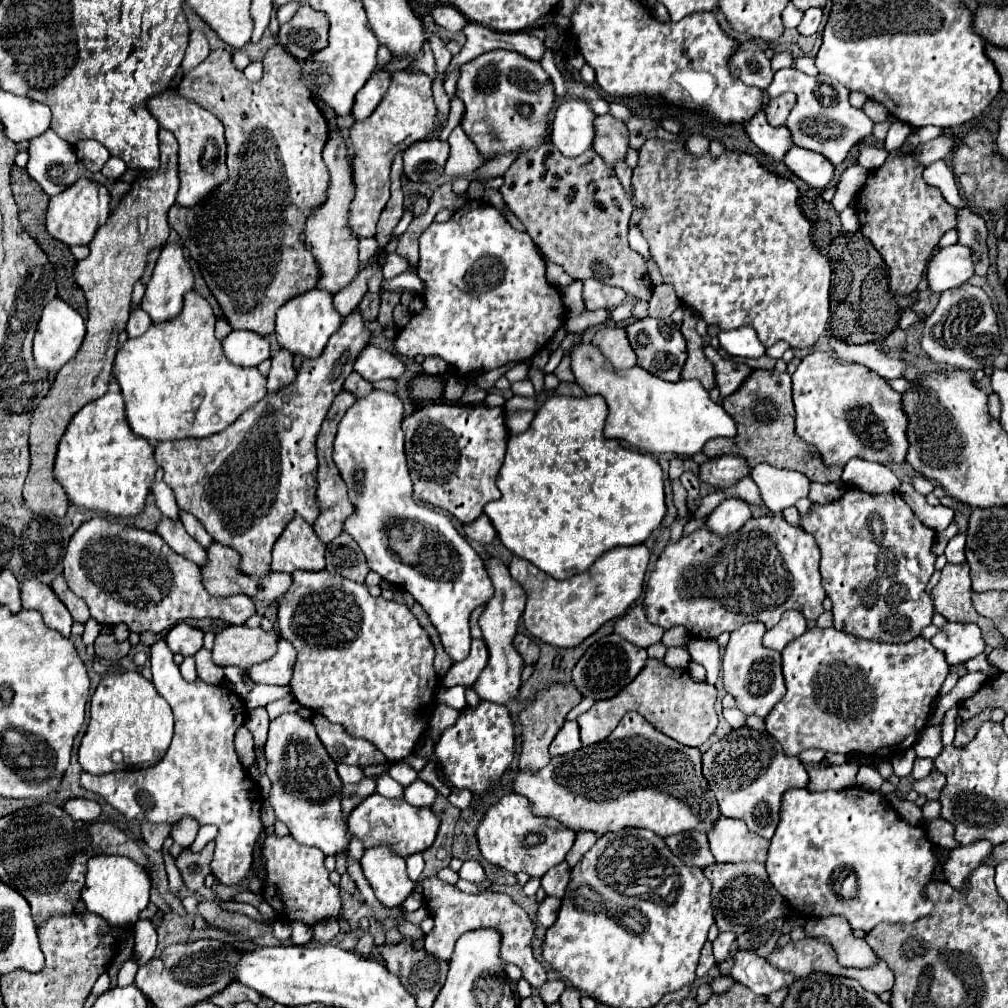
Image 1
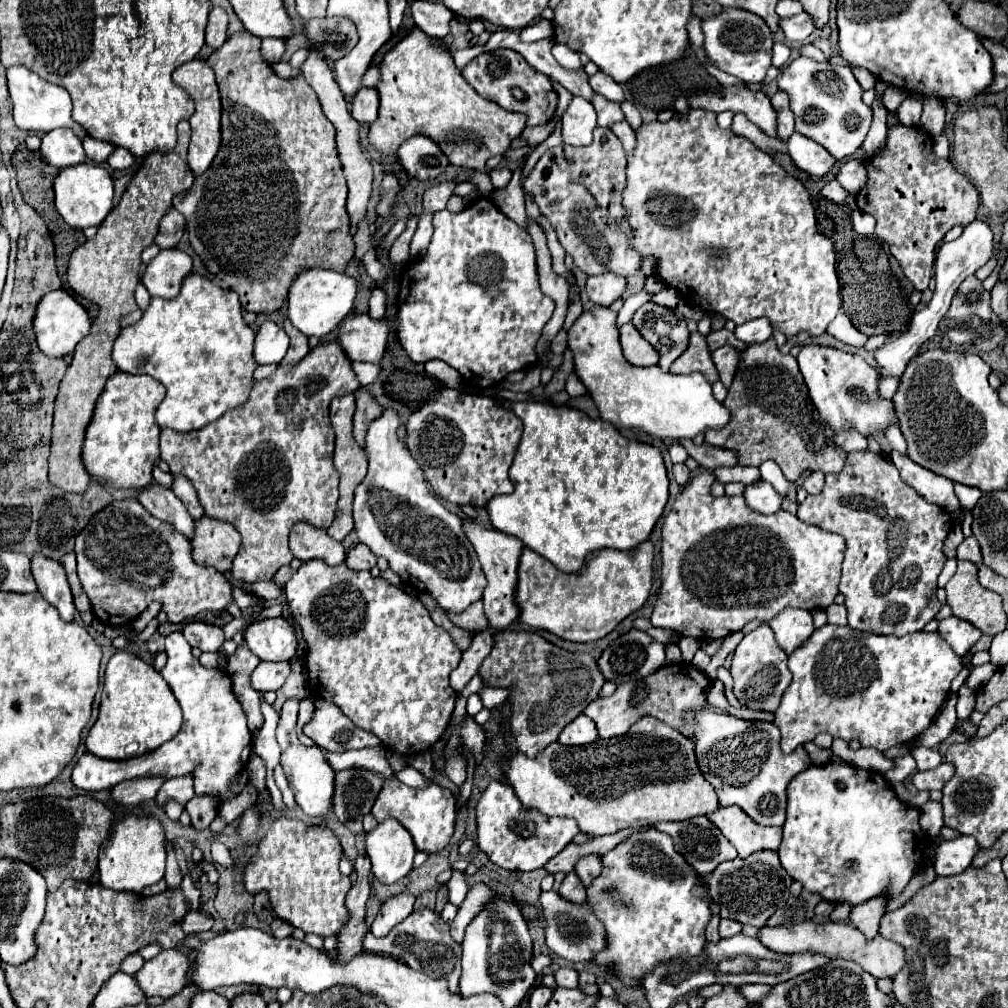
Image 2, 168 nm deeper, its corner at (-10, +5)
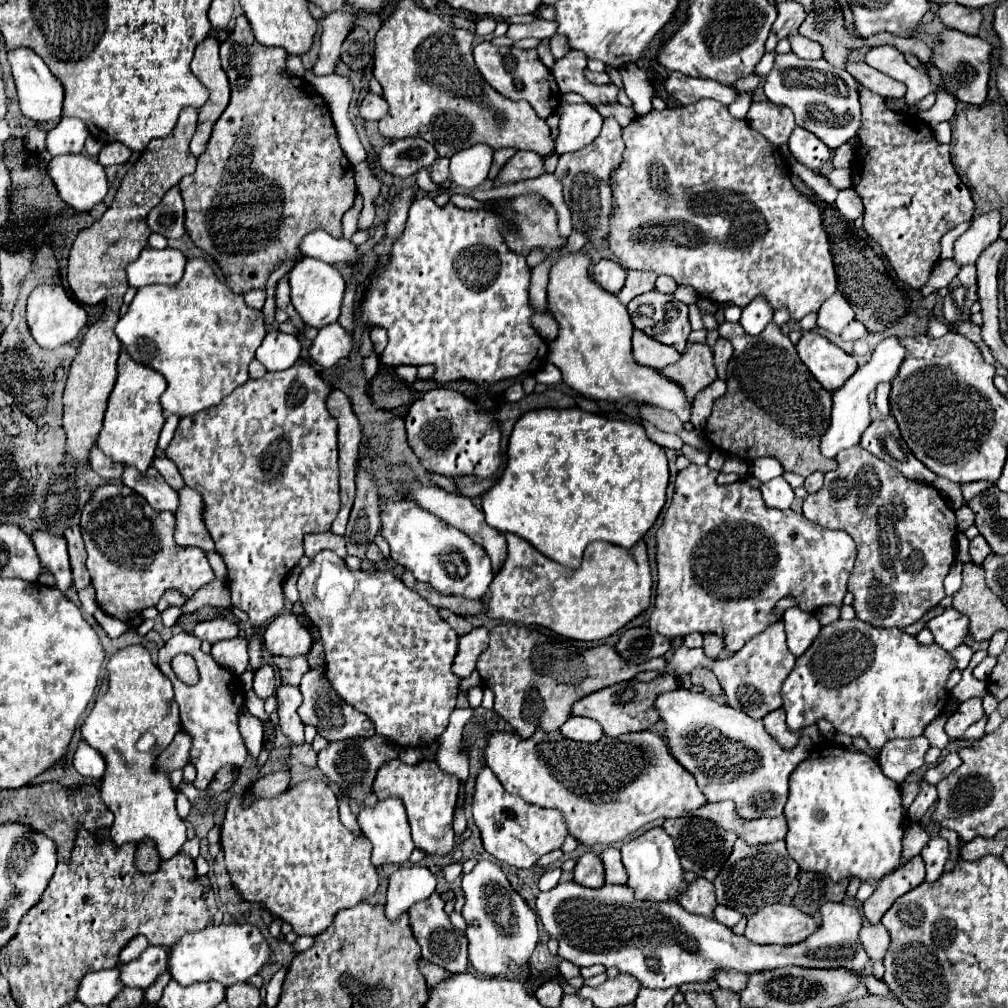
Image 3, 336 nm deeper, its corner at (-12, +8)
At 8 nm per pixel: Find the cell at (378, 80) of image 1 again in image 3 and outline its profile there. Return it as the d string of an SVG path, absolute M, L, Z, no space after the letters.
M367 92L363 102L359 104L359 114L363 120L381 120L387 114L387 102L383 96Z

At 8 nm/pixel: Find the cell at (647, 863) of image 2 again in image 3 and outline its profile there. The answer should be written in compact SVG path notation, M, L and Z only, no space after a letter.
M655 826L649 832L641 834L639 838L625 842L619 850L621 850L623 866L627 870L625 886L633 890L637 900L643 900L643 902L677 902L679 894L683 894L687 890L687 882L683 880L685 870L681 866L681 860L677 856L673 840L661 826Z

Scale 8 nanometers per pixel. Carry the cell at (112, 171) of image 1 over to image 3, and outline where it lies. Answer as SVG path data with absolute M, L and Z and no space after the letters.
M111 142L111 144L105 144L105 146L103 146L103 150L99 152L99 158L97 158L97 160L99 160L103 166L113 166L113 164L123 164L123 162L127 162L129 156L131 156L131 150L129 150L125 144L121 144L121 142Z

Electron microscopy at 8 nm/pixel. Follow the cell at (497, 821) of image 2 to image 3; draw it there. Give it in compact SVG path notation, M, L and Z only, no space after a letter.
M487 766L477 776L473 796L473 818L481 832L485 850L499 862L505 862L515 868L531 868L541 856L561 848L561 844L569 836L567 824L559 810L539 808L519 796L507 794L499 778L495 778Z

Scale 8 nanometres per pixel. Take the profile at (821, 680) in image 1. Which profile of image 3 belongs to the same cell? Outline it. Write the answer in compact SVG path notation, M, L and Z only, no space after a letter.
M835 620L823 626L811 648L797 658L793 672L787 676L781 696L787 712L787 728L799 732L825 718L833 728L847 736L861 736L871 748L881 750L893 738L921 736L923 730L941 714L949 692L945 688L949 674L955 670L953 656L939 644L923 646L905 630L883 630L861 620Z

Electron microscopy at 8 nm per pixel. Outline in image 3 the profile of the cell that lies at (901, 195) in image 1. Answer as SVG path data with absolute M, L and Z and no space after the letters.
M861 88L859 92L863 108L863 128L859 130L861 146L853 160L853 188L861 196L865 206L865 230L881 244L897 276L911 288L919 290L927 284L933 266L939 260L941 236L965 220L971 222L975 214L975 202L969 188L961 182L959 174L951 164L949 146L939 144L931 128L921 118L889 110L885 100L867 88Z

